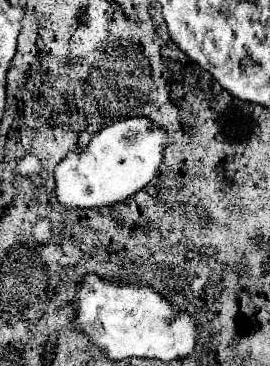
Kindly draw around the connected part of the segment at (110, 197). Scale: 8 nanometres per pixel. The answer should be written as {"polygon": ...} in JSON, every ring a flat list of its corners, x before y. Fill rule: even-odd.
{"polygon":[[141,116,141,118,129,118,123,122,115,122,113,126,107,126,99,130,99,134,93,136,87,148,75,150,63,158,55,168,55,194,57,200,63,206,77,206,77,208,91,208,91,206,111,206,115,202,127,200,129,194,135,194,143,186,151,182,151,178,159,172,159,164,163,160,163,150,167,146,167,130,163,126,157,126,153,120]]}

